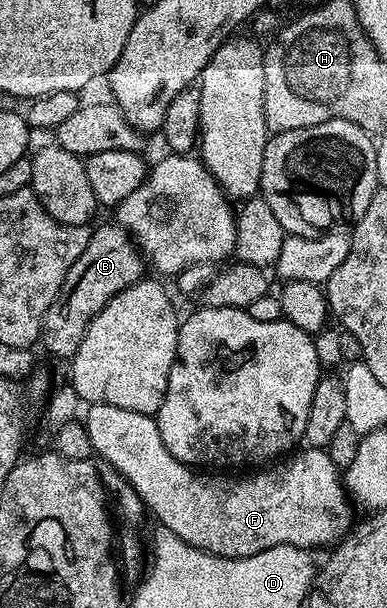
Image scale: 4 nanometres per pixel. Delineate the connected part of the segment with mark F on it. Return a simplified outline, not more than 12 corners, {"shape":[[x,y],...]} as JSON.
{"shape":[[89,404],[93,452],[163,528],[231,559],[353,528],[341,470],[304,447],[203,477],[151,414]]}

